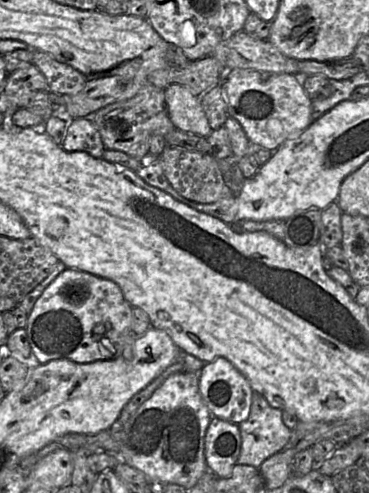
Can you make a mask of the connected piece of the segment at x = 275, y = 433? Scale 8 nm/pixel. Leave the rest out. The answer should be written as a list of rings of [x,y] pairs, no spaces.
[[[253,391],[249,417],[238,424],[241,450],[238,465],[259,469],[261,464],[288,444],[292,430],[282,420],[280,409],[273,408],[267,400]]]

